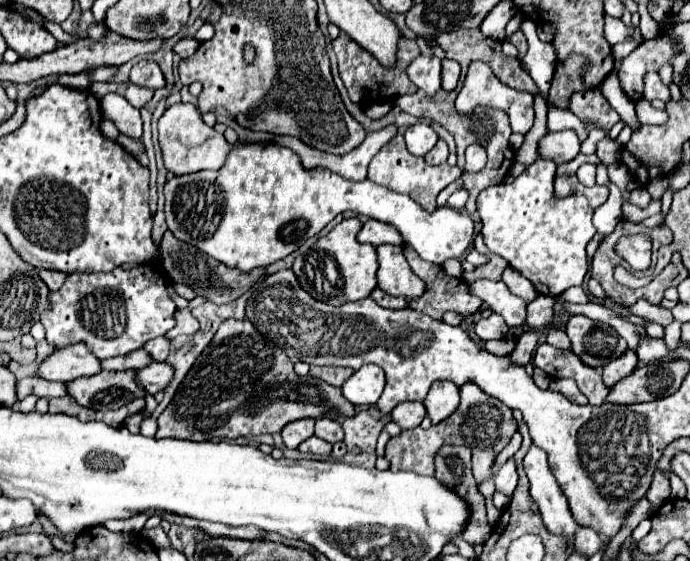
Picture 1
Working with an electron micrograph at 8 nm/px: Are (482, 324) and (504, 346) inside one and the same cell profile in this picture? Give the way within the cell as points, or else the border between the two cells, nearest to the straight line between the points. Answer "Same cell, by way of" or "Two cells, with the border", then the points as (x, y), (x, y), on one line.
Two cells, with the border (485, 342), (493, 339), (506, 338)

